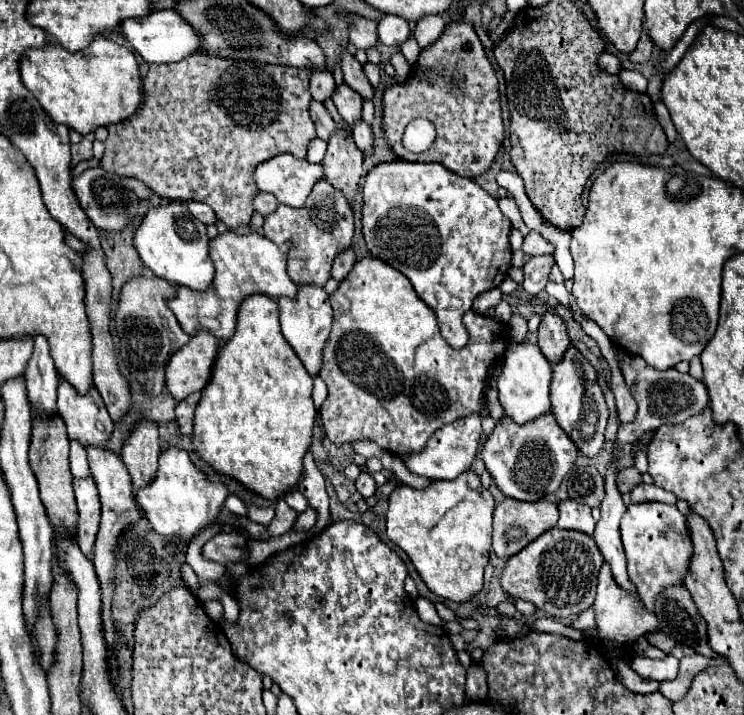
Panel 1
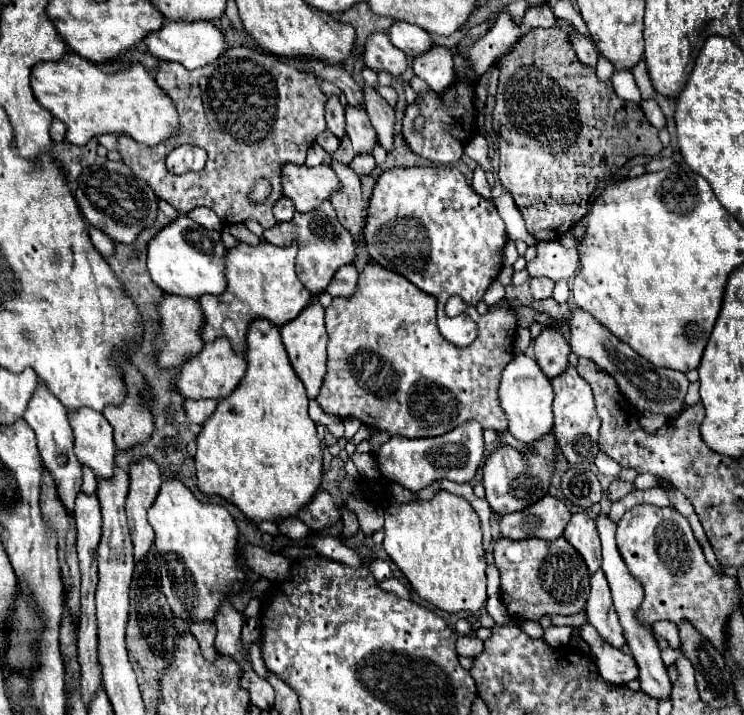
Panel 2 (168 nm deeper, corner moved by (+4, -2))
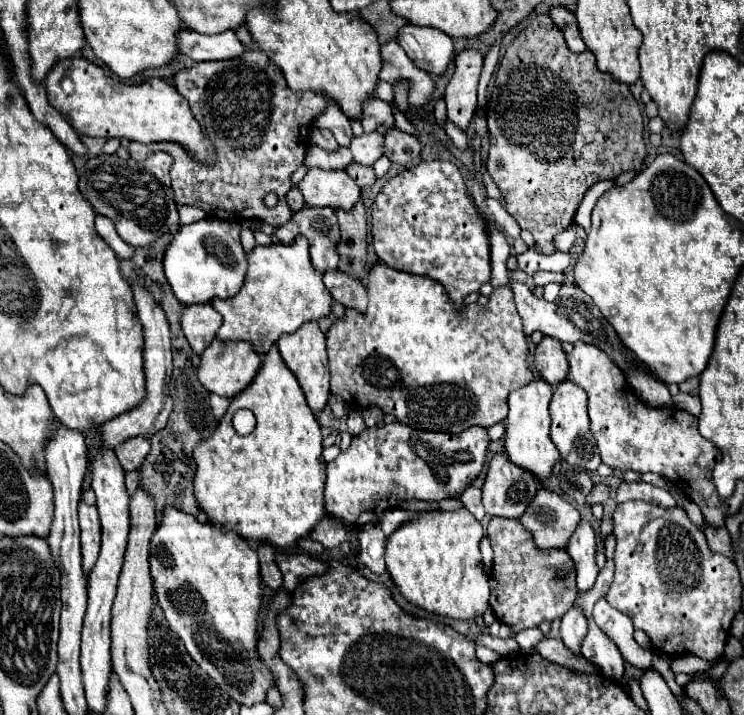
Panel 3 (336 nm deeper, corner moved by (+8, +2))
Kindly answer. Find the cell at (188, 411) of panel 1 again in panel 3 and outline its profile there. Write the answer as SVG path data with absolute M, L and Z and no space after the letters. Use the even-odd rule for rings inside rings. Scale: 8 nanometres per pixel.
M212 393L212 395L210 395L212 413L214 413L218 419L220 419L220 417L224 417L226 409L230 407L230 403L232 403L232 399L230 399L230 397L222 397L222 395L216 395L216 393Z

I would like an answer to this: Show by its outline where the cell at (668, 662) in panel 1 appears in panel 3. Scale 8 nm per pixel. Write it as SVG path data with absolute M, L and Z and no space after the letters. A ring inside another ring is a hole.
M590 621L588 635L584 637L580 645L580 653L588 659L600 665L602 673L614 681L620 681L624 675L624 659L620 657L620 651L616 645Z

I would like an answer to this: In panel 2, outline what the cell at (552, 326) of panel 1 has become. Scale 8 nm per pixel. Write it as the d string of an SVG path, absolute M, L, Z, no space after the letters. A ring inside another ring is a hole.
M552 327L542 329L540 335L534 339L536 363L550 379L554 379L568 367L568 353L570 345L564 341L562 333L554 331Z

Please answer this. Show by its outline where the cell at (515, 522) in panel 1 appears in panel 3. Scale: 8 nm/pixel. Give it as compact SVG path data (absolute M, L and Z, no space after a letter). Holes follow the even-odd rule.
M542 487L520 521L540 549L566 549L580 523L580 513L572 503Z

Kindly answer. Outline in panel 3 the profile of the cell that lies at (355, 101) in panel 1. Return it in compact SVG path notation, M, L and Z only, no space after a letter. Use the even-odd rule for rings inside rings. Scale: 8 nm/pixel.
M364 133L362 137L354 137L350 151L356 163L372 165L384 155L384 137L380 133Z

